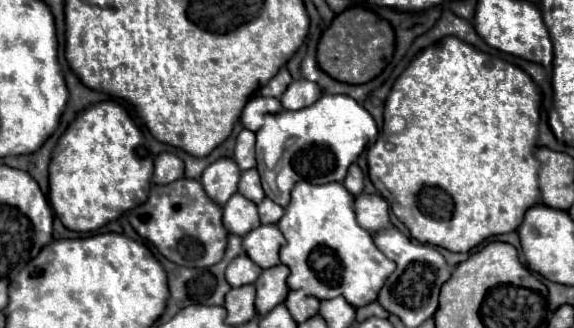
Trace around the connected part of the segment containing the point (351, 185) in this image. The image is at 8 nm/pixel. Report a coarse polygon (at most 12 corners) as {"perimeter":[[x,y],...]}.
{"perimeter":[[355,163],[343,185],[351,195],[363,191],[363,173]]}

